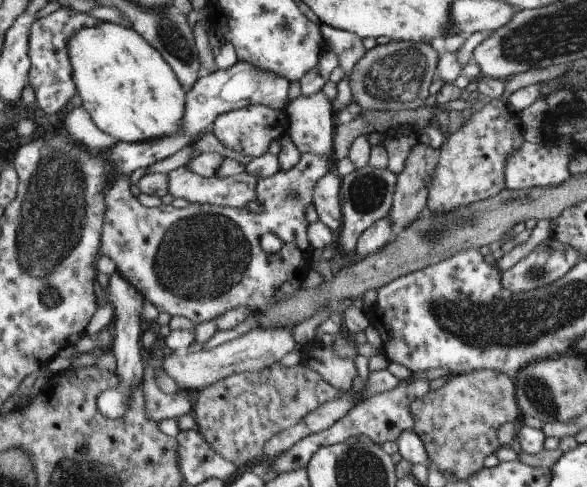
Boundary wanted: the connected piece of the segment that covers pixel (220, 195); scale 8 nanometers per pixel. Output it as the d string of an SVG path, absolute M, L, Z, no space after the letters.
M185 164L171 171L168 178L170 194L174 198L184 198L190 203L239 208L247 206L249 202L253 202L255 199L259 199L257 190L258 178L251 176L247 172L230 177L222 177L219 174L215 174L212 177L203 177L193 172Z

